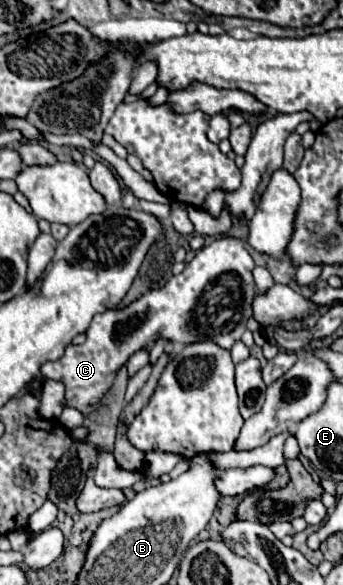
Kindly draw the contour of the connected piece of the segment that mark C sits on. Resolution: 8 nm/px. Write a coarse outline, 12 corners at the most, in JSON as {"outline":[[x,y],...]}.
{"outline":[[241,239],[201,247],[167,285],[97,313],[45,363],[87,417],[157,339],[231,349],[257,295]]}

